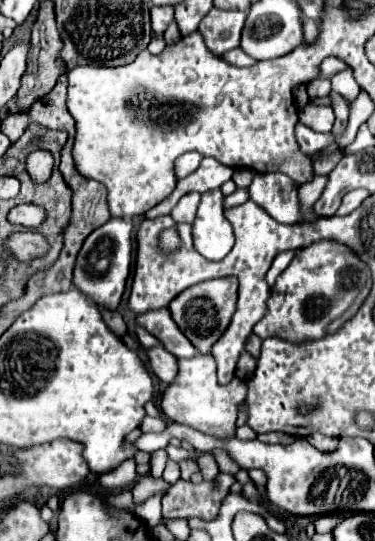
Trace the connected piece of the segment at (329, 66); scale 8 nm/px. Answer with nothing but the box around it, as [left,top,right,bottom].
[319,57,344,78]

